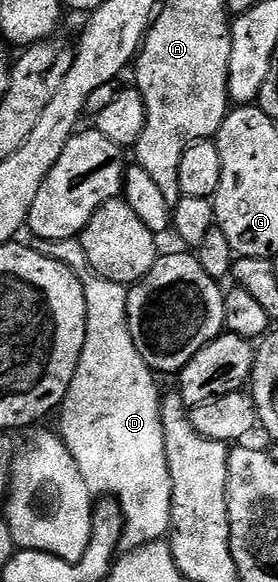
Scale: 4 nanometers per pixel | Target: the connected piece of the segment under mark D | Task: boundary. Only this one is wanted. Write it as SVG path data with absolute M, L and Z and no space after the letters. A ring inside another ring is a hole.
M80 238L63 241L33 239L31 246L40 255L49 255L67 265L76 273L77 280L83 285L87 297L87 337L71 389L61 402L61 429L59 436L75 459L87 488L93 497L112 497L121 506L121 517L125 524L121 533L121 547L134 551L148 543L164 540L171 525L171 473L169 472L169 453L165 427L161 424L161 395L157 392L155 372L139 357L135 341L131 337L127 317L126 284L107 281L91 269L87 253L83 253Z

